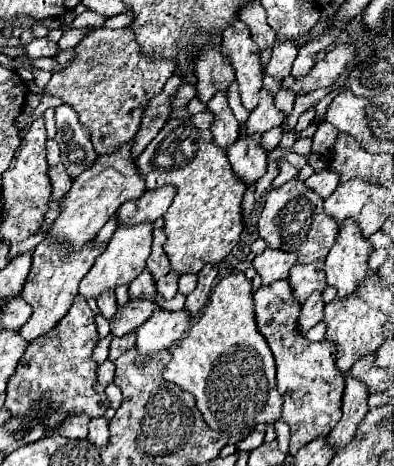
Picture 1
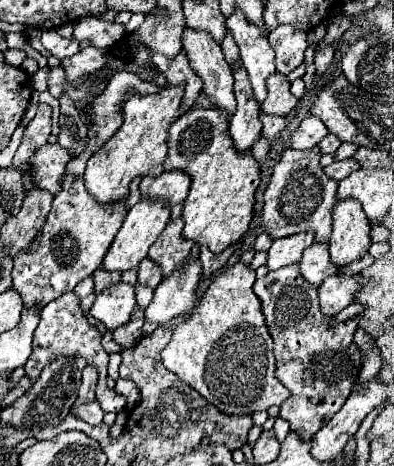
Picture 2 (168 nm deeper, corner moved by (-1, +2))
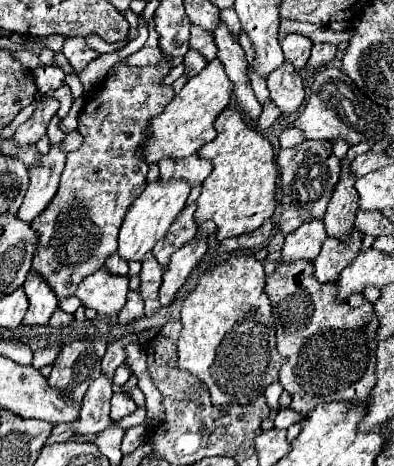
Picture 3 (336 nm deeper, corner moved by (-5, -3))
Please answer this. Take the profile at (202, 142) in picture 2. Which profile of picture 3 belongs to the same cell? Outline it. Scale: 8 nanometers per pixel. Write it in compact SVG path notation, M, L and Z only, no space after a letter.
M225 109L217 119L217 139L203 145L199 155L213 161L211 175L203 181L201 203L197 203L195 223L207 219L217 223L217 239L237 237L259 229L275 211L275 153L269 139L251 127L235 109Z

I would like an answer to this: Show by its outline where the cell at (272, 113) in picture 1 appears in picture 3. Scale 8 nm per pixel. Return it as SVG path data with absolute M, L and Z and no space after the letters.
M283 63L275 71L267 75L267 87L271 91L273 103L281 109L281 113L295 113L305 97L301 75L295 71L291 63Z

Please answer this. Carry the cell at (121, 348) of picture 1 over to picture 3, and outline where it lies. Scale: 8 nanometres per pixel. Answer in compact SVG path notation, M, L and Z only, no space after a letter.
M137 289L137 291L129 291L127 303L125 303L123 309L119 311L117 321L119 321L121 325L127 325L127 323L131 323L133 319L139 319L139 317L143 317L143 299L141 299L141 293L139 293L139 289Z

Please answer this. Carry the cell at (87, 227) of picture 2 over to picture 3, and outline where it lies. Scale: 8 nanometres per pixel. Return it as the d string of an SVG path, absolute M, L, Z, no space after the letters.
M165 55L159 67L129 67L125 61L119 61L109 69L107 77L87 93L77 127L83 143L77 151L67 153L55 197L47 209L31 221L31 227L35 227L39 235L33 271L45 277L57 299L73 295L83 277L99 269L105 259L117 251L123 215L139 197L147 179L149 167L141 155L141 147L151 137L147 129L149 119L159 115L175 97L175 91L163 85L169 71L169 55Z

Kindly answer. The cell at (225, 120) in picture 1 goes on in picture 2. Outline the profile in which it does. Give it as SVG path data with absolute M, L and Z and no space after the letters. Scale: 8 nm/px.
M187 28L183 32L183 50L189 56L191 68L203 80L203 92L207 94L209 104L215 108L225 108L231 118L235 112L233 72L225 62L221 48L211 42L207 32Z

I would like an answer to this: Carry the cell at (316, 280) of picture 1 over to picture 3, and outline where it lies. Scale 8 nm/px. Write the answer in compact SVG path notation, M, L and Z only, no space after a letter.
M357 229L351 233L349 241L327 237L321 253L315 259L315 277L321 283L337 281L343 267L347 267L355 259L355 255L359 253L361 239L363 239L363 233Z

